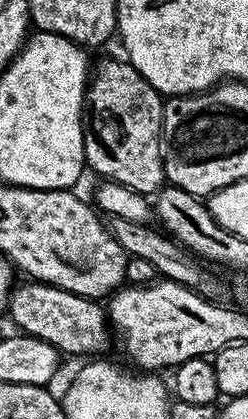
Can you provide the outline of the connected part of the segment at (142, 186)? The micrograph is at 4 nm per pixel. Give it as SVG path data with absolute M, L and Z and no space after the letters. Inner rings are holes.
M106 59L93 68L86 85L86 102L84 104L84 153L86 167L102 175L103 180L120 185L128 185L128 189L136 189L141 195L153 196L163 186L166 174L162 164L162 104L163 96L129 62L118 59Z

